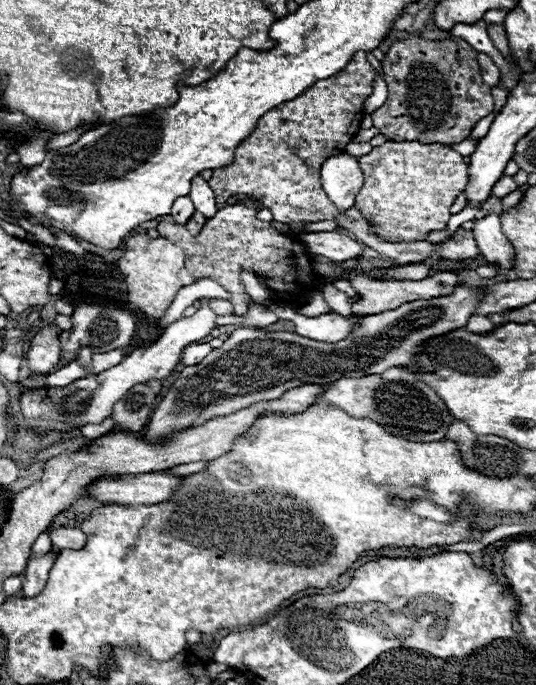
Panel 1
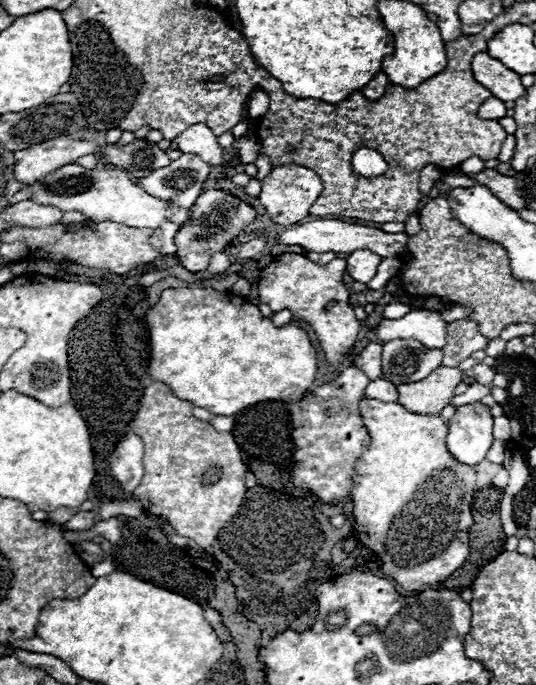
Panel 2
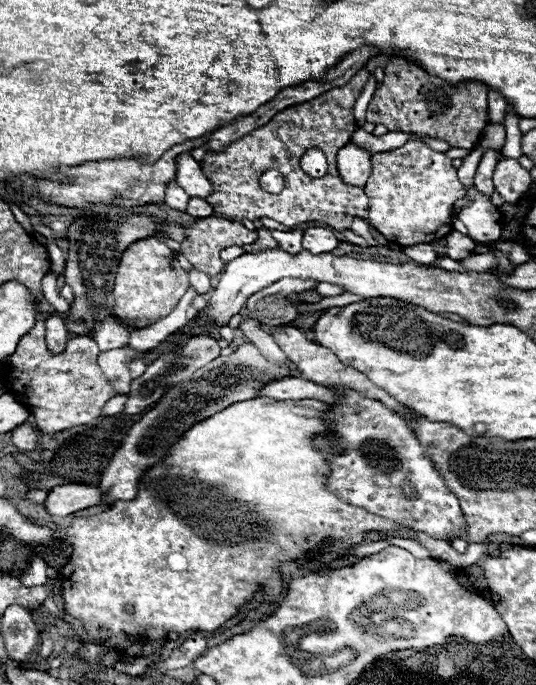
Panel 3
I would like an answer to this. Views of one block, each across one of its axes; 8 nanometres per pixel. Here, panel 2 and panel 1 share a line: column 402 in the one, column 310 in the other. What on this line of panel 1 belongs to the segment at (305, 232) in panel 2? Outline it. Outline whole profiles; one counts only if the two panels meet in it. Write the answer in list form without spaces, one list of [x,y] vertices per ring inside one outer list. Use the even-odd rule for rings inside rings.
[[[304,232],[300,234],[308,252],[326,256],[332,262],[344,262],[362,256],[362,244],[344,232]]]

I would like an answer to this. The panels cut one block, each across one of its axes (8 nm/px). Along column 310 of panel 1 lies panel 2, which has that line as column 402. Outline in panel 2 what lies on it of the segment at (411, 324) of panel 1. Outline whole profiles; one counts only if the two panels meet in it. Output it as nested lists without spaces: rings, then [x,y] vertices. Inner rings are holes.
[[[392,340],[384,344],[382,350],[382,372],[384,380],[392,380],[392,384],[408,384],[418,382],[426,378],[432,370],[436,370],[442,364],[442,350],[430,350],[424,348],[424,344],[418,344],[416,340]]]

